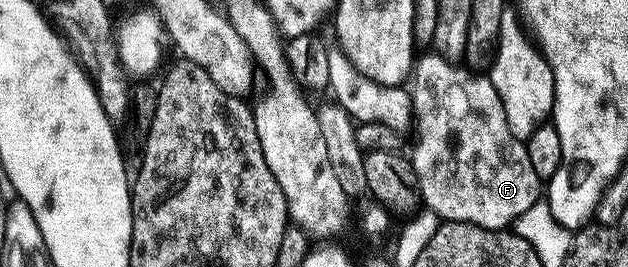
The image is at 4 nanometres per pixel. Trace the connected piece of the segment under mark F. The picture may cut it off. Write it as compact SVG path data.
M435 53L423 55L426 56L415 64L414 85L410 89L418 131L420 127L418 143L410 158L419 178L421 202L442 221L473 223L494 232L507 228L542 195L542 180L530 165L525 140L510 133L510 125L506 125L506 109L502 109L502 101L491 78L471 75L464 65L447 63Z

